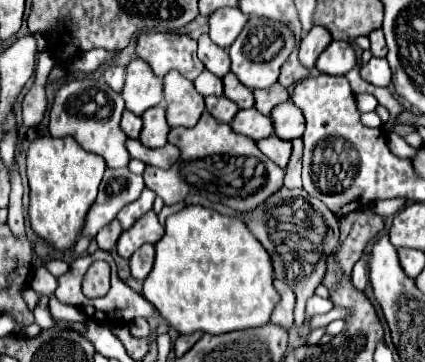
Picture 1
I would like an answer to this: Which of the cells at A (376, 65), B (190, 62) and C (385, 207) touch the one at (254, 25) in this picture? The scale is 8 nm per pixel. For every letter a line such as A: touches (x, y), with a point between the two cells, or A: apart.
A: apart
B: apart
C: apart

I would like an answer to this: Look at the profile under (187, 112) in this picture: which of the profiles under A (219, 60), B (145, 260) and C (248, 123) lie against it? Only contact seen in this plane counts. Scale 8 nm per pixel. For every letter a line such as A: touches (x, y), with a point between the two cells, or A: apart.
A: apart
B: apart
C: apart

